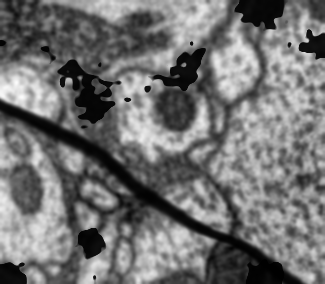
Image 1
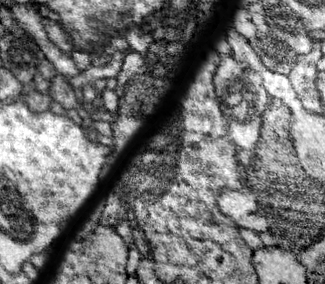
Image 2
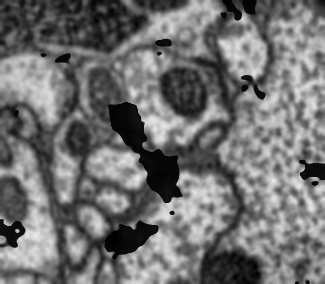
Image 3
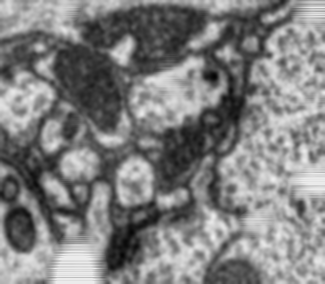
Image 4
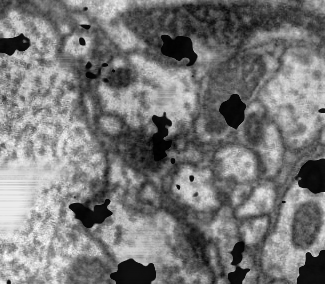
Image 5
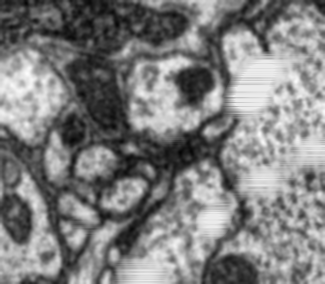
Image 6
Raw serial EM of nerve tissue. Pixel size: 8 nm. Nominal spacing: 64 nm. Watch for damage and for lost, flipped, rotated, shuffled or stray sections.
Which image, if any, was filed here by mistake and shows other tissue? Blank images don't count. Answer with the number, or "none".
2

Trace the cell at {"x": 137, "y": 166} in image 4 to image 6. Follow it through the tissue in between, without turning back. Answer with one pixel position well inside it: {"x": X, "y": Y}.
{"x": 126, "y": 192}

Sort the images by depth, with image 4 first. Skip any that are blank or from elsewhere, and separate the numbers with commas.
4, 5, 6, 1, 3

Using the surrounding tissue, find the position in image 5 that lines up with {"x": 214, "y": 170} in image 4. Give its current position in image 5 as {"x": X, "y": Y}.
{"x": 110, "y": 170}

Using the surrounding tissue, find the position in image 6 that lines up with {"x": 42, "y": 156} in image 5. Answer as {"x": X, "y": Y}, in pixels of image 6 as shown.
{"x": 282, "y": 156}

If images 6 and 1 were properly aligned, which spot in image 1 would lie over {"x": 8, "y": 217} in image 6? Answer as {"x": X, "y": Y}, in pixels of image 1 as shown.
{"x": 20, "y": 197}

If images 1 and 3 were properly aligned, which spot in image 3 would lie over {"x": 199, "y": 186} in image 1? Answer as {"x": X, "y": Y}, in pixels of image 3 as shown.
{"x": 208, "y": 172}

